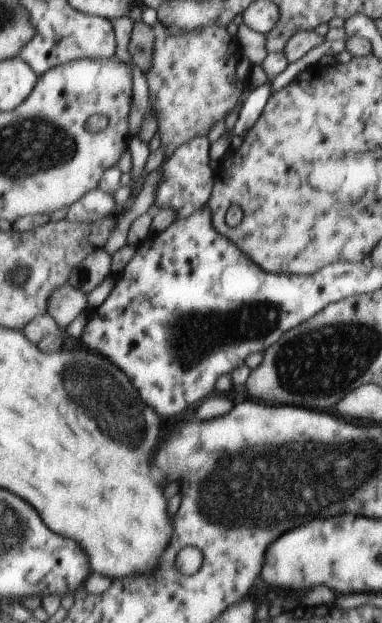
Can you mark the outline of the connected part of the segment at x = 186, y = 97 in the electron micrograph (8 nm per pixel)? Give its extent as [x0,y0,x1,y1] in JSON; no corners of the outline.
[145,23,244,158]

